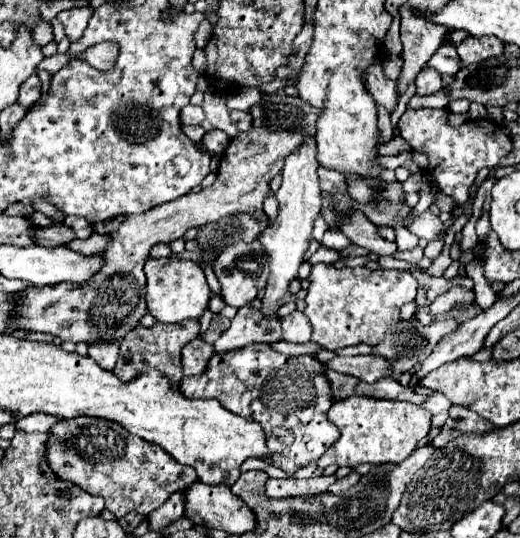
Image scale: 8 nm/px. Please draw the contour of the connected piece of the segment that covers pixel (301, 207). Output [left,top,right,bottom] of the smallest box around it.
[259,137,321,313]

